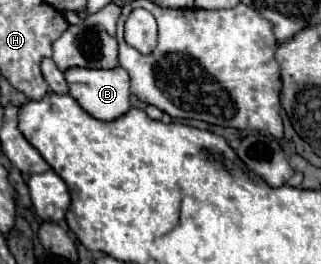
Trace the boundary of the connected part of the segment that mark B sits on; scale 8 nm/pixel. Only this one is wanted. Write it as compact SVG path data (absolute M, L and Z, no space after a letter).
M117 66L113 70L71 68L65 72L65 78L67 78L67 86L69 86L69 96L75 98L75 102L97 120L115 120L131 108L131 104L129 104L129 96L131 96L129 76L121 66Z

